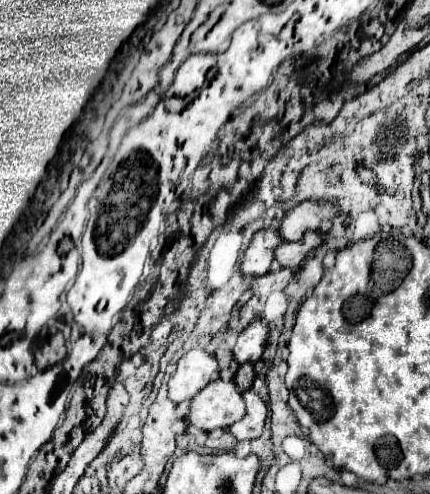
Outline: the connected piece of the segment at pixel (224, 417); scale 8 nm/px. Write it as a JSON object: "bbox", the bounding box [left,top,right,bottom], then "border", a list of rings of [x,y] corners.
{"bbox":[188,380,246,430],"border":[[[212,380],[204,386],[194,398],[190,406],[188,422],[196,428],[214,430],[228,428],[246,414],[246,404],[242,394],[238,392],[234,380]]]}

